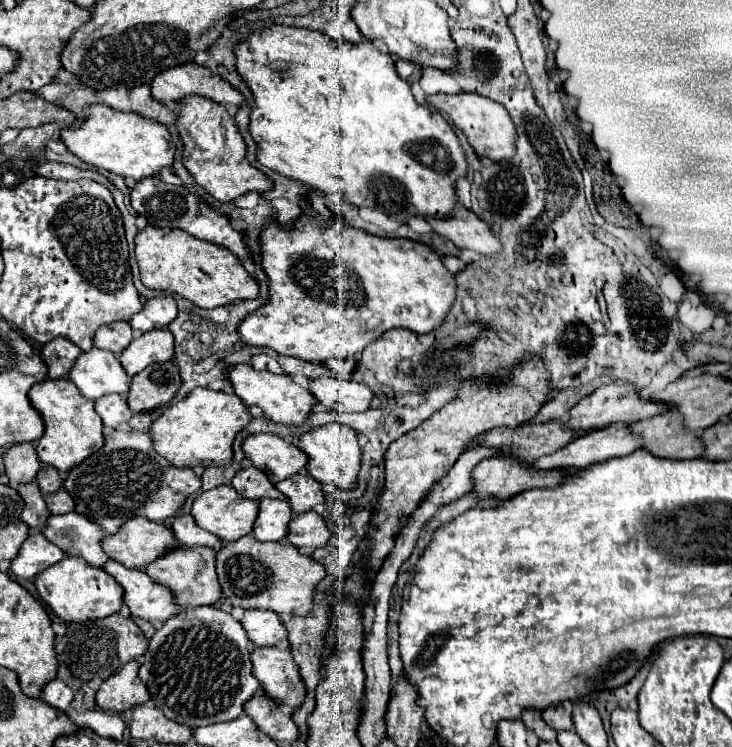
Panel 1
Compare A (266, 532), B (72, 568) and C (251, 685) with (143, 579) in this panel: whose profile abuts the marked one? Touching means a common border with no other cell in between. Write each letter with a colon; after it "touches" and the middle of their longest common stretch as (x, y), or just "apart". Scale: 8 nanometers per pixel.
A: apart
B: touches (116, 582)
C: touches (170, 617)

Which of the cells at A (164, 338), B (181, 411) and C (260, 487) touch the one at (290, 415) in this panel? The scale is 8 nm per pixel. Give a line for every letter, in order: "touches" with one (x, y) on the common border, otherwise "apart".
A: apart
B: touches (241, 399)
C: apart

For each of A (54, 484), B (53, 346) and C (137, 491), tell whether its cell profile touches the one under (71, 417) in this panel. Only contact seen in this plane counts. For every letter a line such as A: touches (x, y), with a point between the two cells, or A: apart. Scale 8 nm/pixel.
A: touches (54, 468)
B: touches (58, 378)
C: touches (89, 456)

